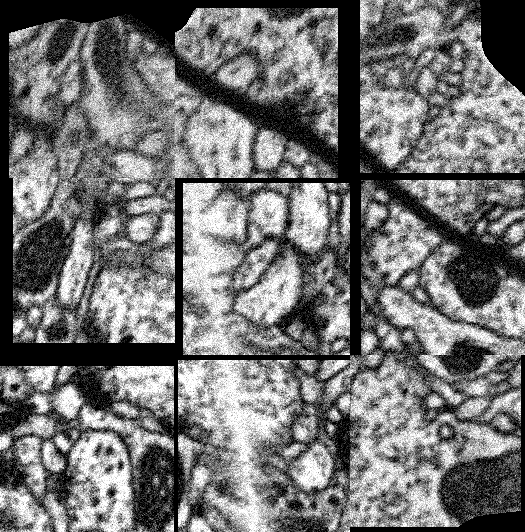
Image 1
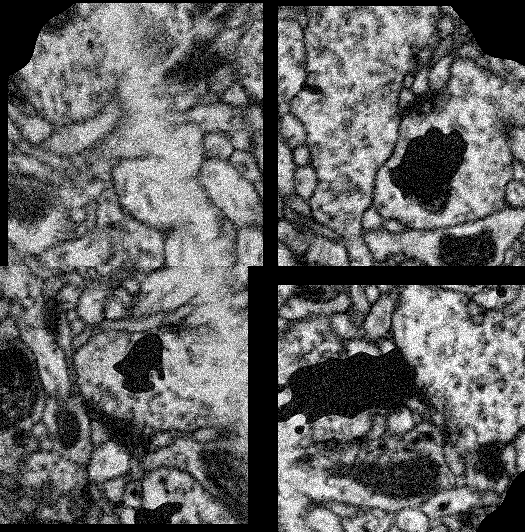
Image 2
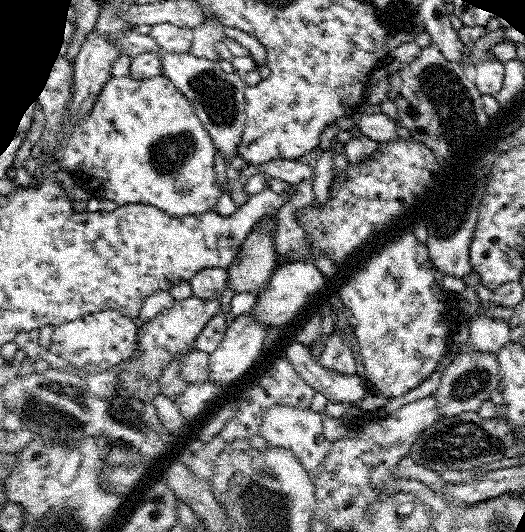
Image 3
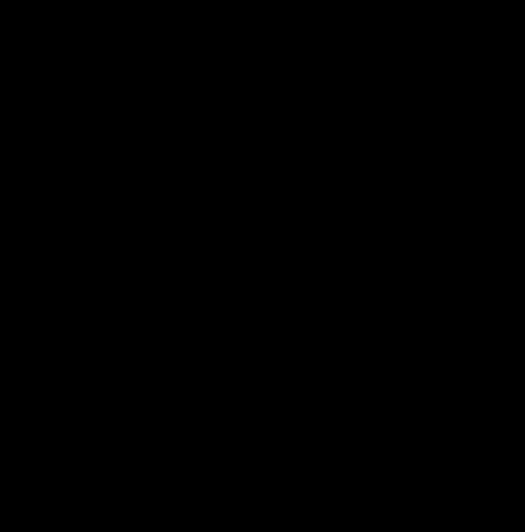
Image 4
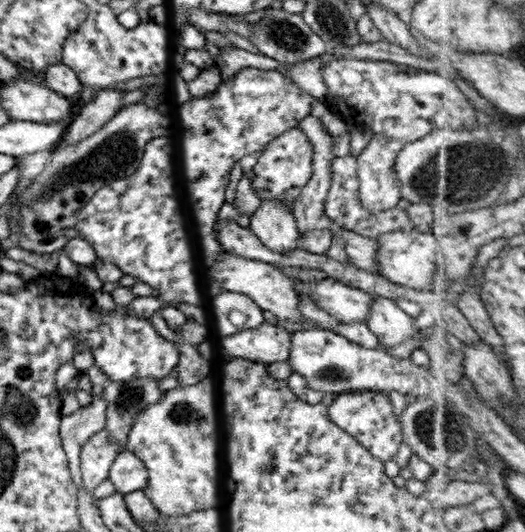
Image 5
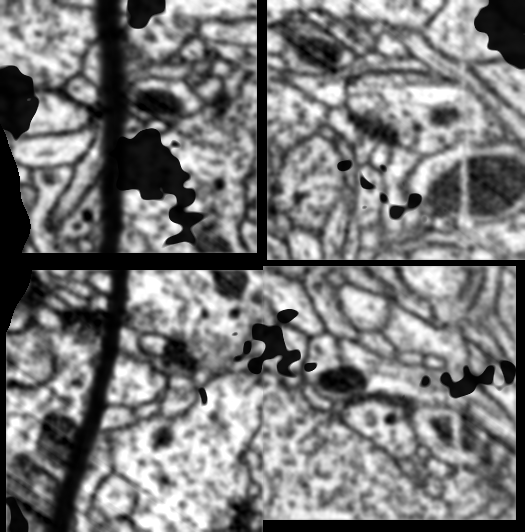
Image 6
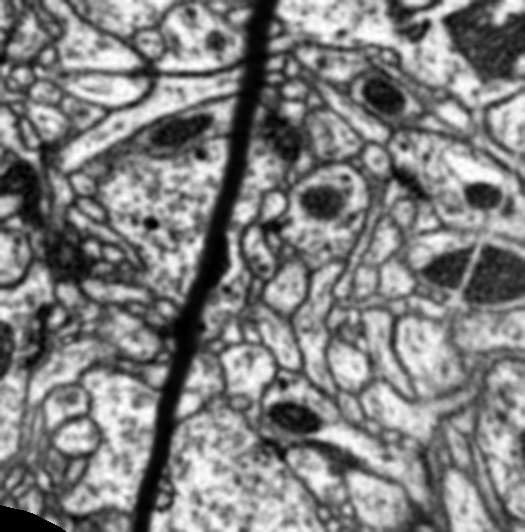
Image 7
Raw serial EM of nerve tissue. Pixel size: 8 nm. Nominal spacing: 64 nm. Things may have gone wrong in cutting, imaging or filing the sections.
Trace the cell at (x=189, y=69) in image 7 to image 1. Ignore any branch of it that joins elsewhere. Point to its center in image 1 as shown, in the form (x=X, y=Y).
(x=99, y=482)

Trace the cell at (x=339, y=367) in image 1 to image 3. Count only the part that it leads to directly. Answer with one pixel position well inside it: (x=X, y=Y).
(x=31, y=261)

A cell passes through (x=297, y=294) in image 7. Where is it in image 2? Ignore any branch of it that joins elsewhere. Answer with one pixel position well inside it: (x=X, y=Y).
(x=165, y=289)

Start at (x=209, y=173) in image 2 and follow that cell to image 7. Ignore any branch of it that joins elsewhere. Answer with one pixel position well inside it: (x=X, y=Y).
(x=352, y=369)

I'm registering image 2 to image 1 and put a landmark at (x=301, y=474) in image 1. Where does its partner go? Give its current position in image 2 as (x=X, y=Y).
(x=388, y=432)

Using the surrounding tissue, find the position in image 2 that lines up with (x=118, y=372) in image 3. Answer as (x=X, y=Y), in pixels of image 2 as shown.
(x=234, y=66)

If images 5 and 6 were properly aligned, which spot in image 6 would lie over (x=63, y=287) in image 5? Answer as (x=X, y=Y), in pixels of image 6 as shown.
(x=96, y=318)

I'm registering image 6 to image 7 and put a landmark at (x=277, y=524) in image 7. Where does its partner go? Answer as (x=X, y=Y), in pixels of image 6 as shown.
(x=362, y=487)

